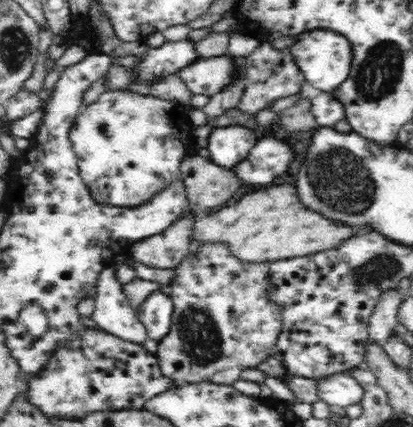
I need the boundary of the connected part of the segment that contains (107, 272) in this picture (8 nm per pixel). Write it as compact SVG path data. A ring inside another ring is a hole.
M114 262L105 265L97 276L94 298L91 318L103 331L138 344L147 339L144 325L131 307L123 284L117 280L117 264Z

